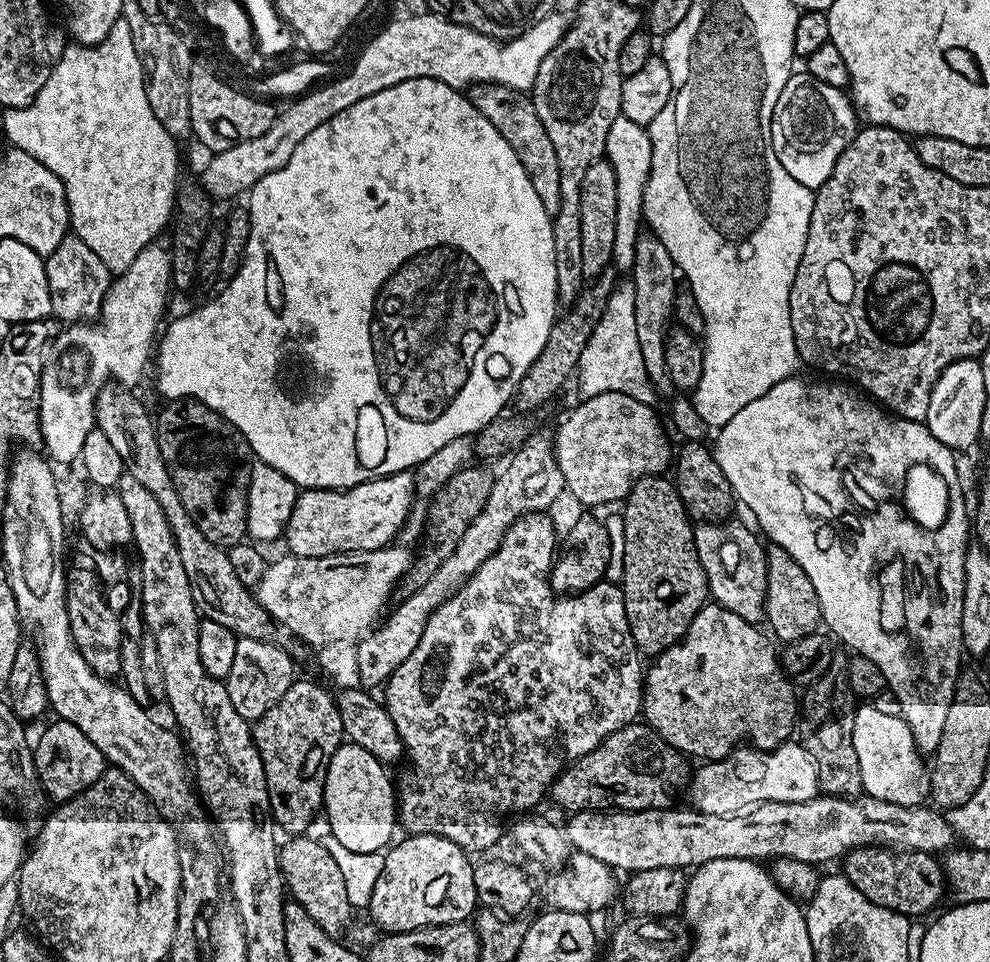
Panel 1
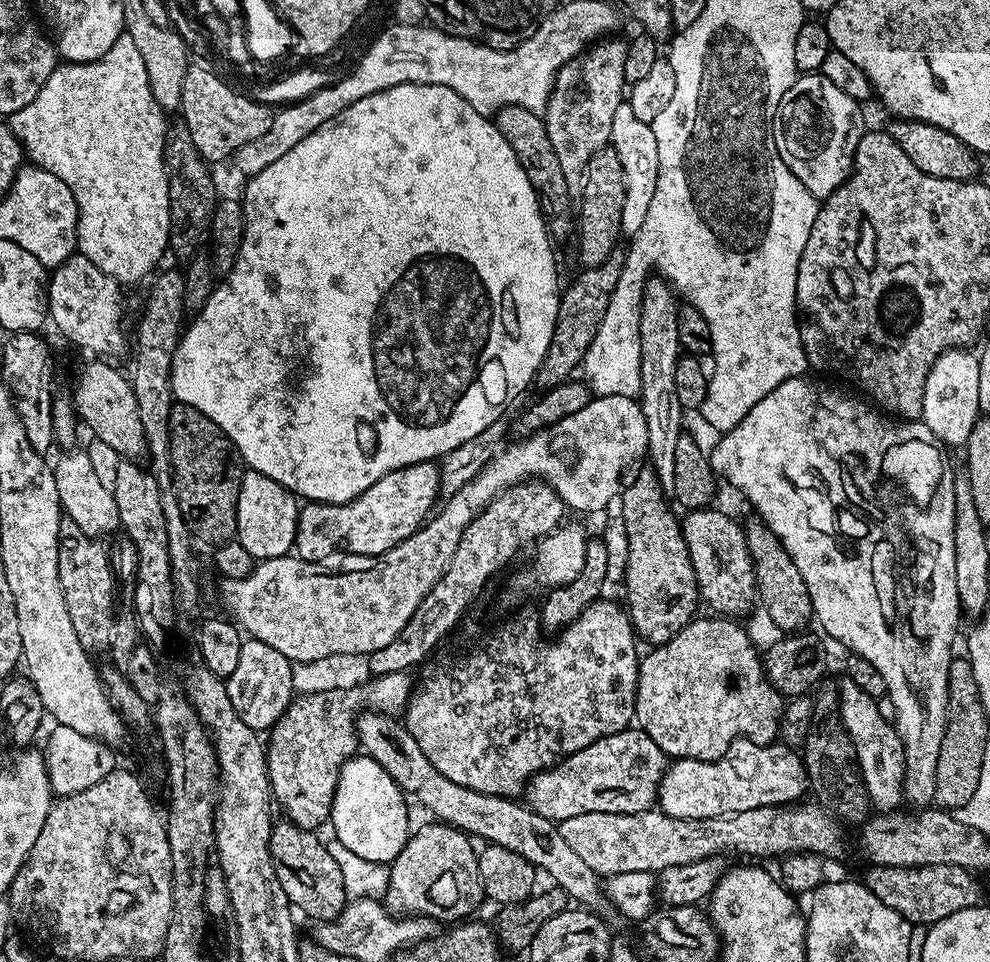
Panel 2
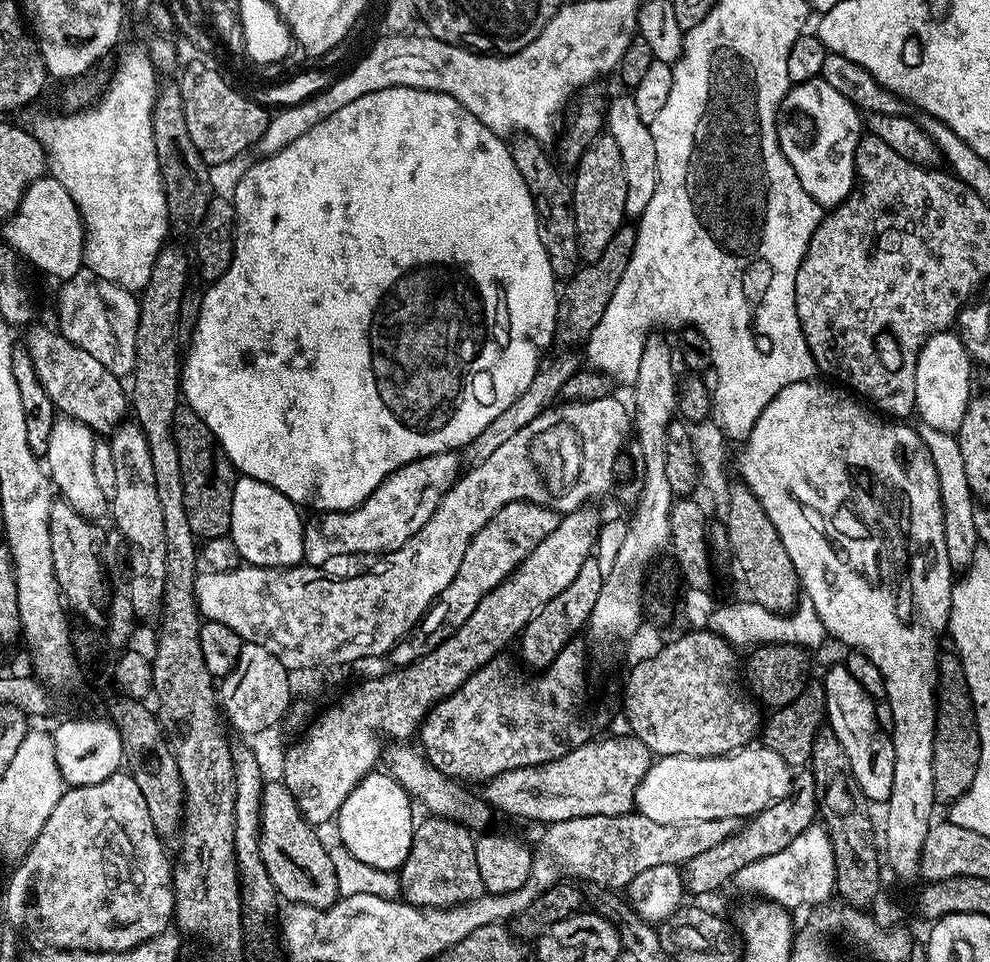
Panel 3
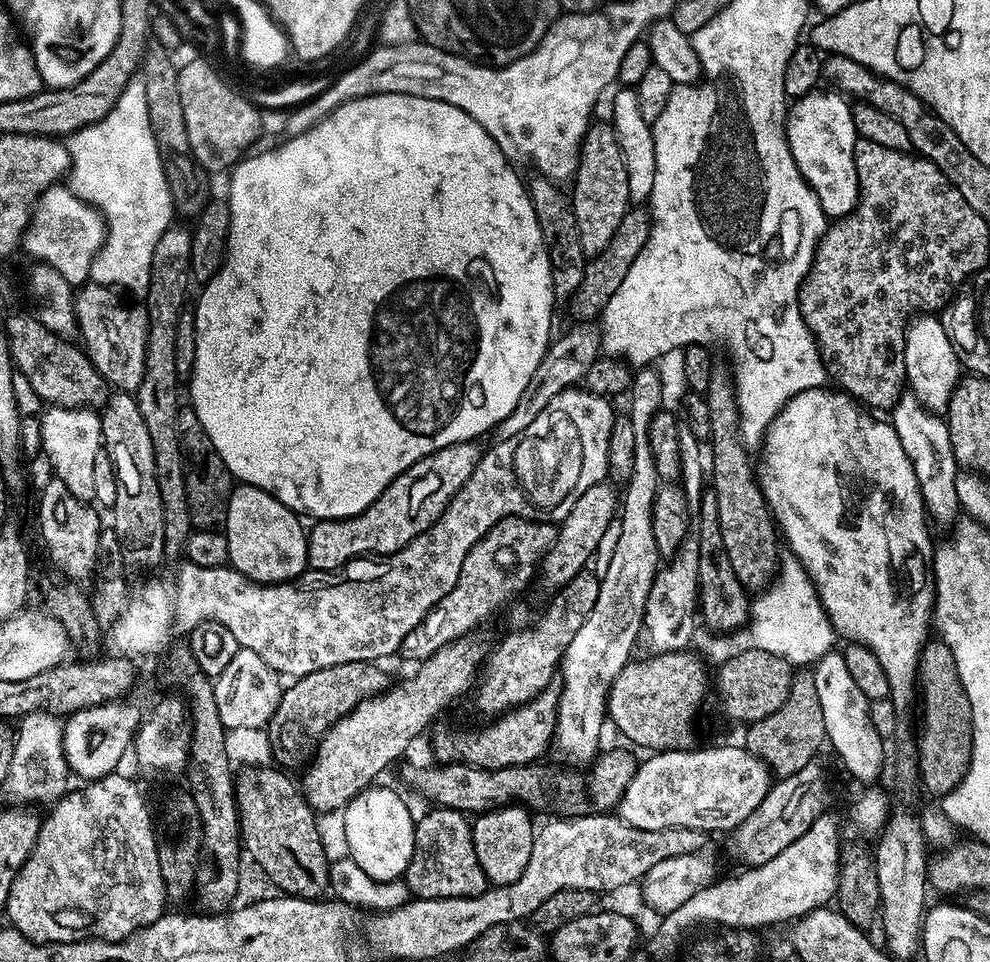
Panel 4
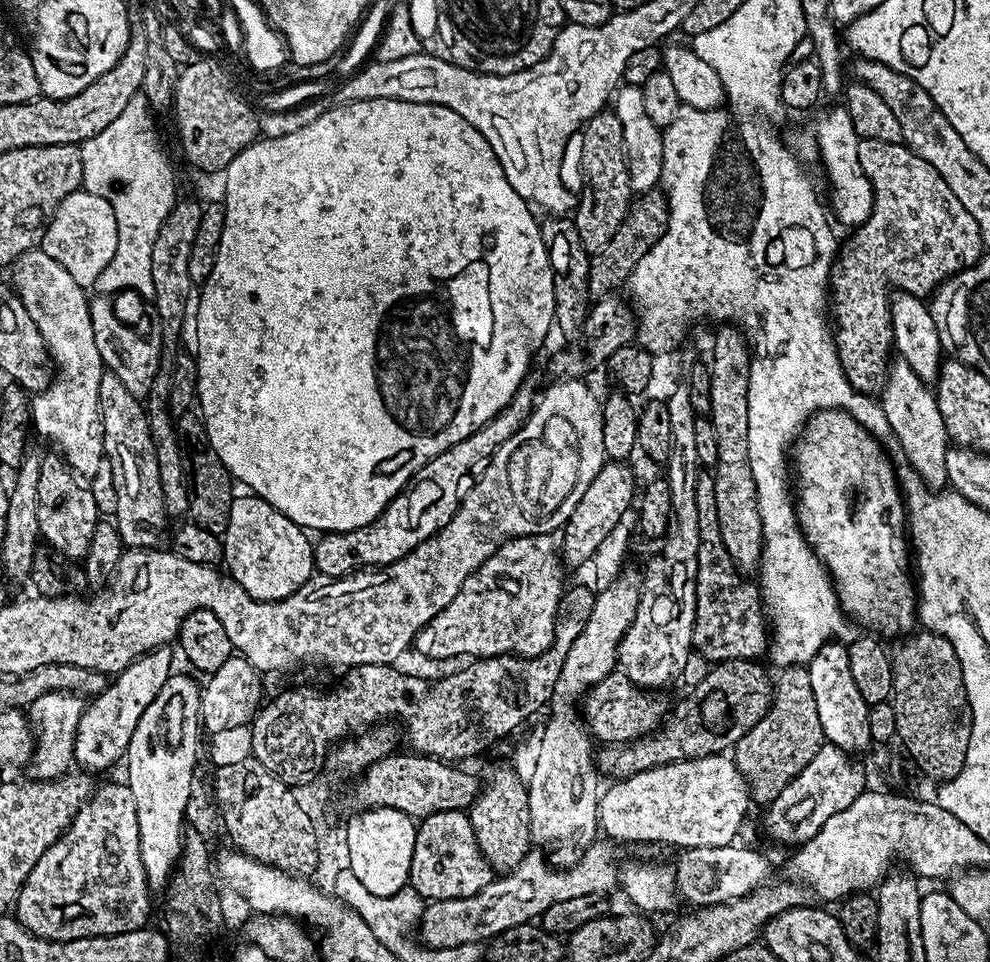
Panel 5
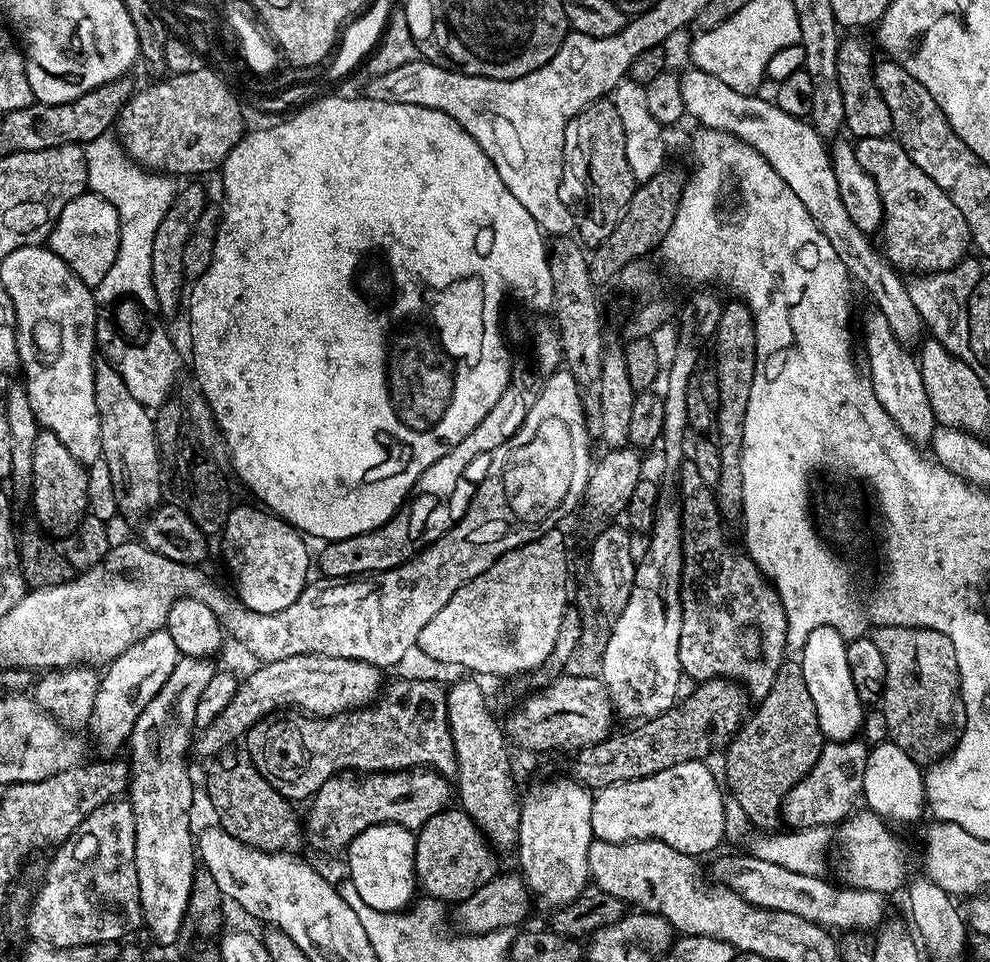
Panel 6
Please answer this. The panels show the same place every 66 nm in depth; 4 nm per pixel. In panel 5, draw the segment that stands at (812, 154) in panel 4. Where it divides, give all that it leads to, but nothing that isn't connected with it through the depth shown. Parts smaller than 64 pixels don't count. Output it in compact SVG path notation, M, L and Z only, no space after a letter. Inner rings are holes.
M842 106L832 108L814 127L816 151L819 163L824 163L824 172L828 175L828 188L832 191L832 208L836 216L848 227L855 230L870 218L872 213L872 187L862 170L862 162L858 162L858 142L860 137L854 130L854 122L850 122L850 114Z

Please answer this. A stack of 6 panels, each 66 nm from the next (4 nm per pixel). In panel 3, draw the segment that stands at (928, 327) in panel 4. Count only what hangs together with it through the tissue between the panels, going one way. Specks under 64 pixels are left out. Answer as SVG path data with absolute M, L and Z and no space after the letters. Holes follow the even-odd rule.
M945 330L928 337L916 360L915 407L927 427L953 434L959 433L962 418L966 418L968 404L974 395L972 368L974 369L974 361L955 331Z

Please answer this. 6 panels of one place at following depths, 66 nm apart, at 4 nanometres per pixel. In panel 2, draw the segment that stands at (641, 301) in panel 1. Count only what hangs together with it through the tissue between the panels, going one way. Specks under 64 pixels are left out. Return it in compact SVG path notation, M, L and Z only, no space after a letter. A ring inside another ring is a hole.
M648 278L644 283L644 297L638 318L642 374L638 403L646 418L647 459L652 459L651 467L659 476L661 485L668 486L671 485L674 474L674 445L682 434L683 428L680 427L684 424L685 416L678 402L678 394L674 394L674 366L682 355L682 349L678 340L677 299L675 301L672 298L673 293L666 287L663 279L655 279Z

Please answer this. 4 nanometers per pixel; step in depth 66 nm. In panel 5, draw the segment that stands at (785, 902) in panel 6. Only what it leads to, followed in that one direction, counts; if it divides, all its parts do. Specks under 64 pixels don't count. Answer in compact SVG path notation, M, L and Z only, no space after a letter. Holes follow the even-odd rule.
M733 842L726 846L683 849L674 863L679 899L689 900L692 906L727 904L729 900L740 900L761 887L769 879L767 858L752 848L739 848L738 845Z

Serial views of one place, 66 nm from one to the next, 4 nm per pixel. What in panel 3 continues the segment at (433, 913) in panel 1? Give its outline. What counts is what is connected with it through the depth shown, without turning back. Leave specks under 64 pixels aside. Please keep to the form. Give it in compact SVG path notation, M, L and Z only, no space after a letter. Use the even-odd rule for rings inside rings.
M424 819L428 820L415 825L410 854L398 870L403 903L419 908L449 908L485 895L473 833L452 820Z

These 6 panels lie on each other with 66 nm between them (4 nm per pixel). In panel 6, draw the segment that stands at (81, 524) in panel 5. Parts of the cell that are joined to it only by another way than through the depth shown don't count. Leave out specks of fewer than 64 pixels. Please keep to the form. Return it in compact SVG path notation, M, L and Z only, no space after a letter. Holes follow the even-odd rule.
M42 430L34 446L34 474L32 475L32 495L30 505L45 529L60 532L63 528L75 529L88 512L88 469L62 446L58 434Z

